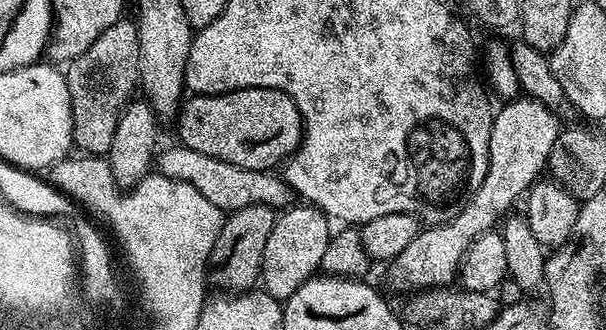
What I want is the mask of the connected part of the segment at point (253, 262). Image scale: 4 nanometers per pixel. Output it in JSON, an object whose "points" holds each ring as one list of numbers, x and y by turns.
{"points":[[263,204,244,206,223,219,216,246,212,246,210,255,213,283,215,280,222,290,230,294,251,291,259,283,264,262,264,246,268,243,268,234,272,234,275,219,275,209]]}

